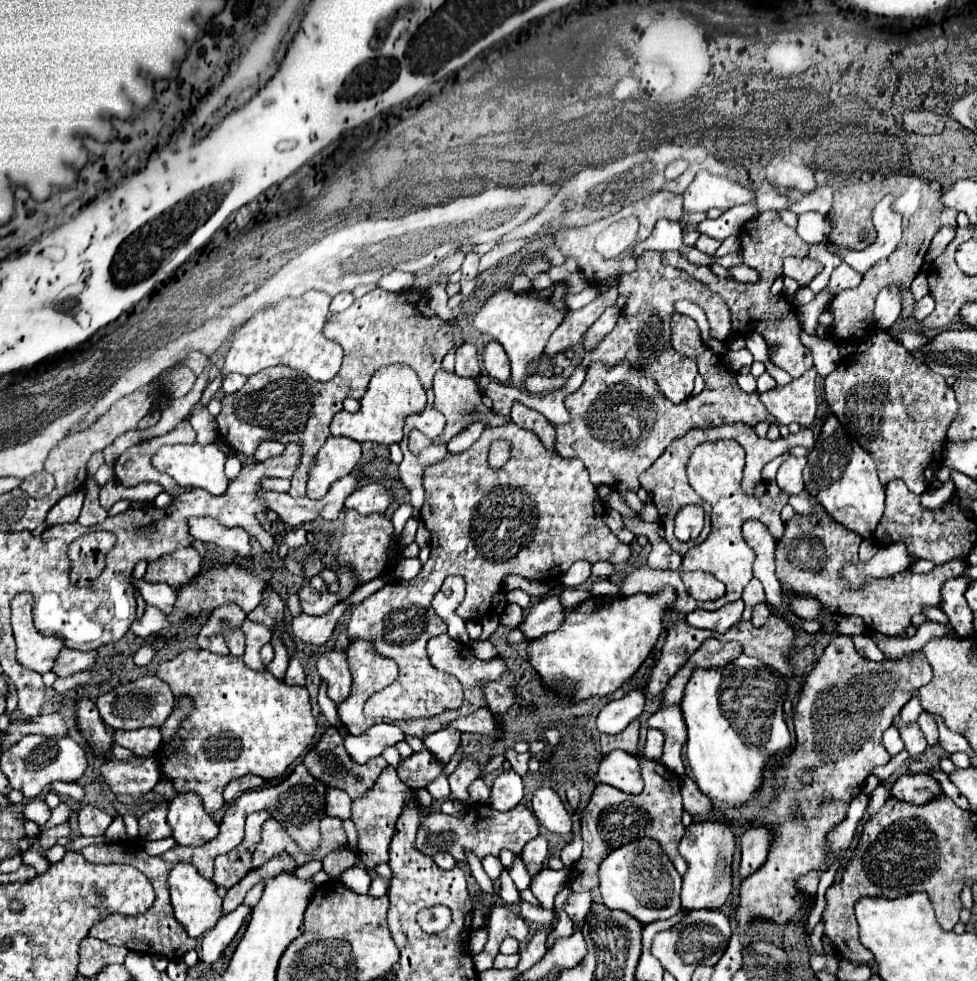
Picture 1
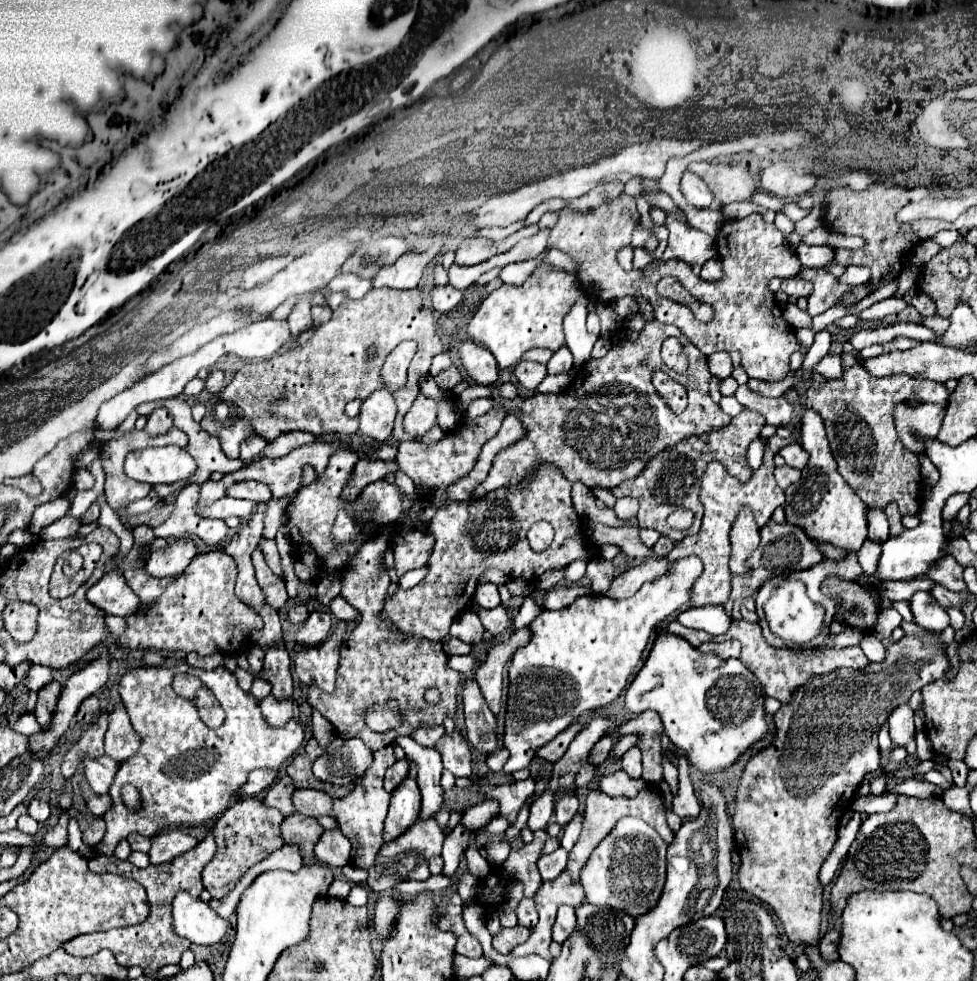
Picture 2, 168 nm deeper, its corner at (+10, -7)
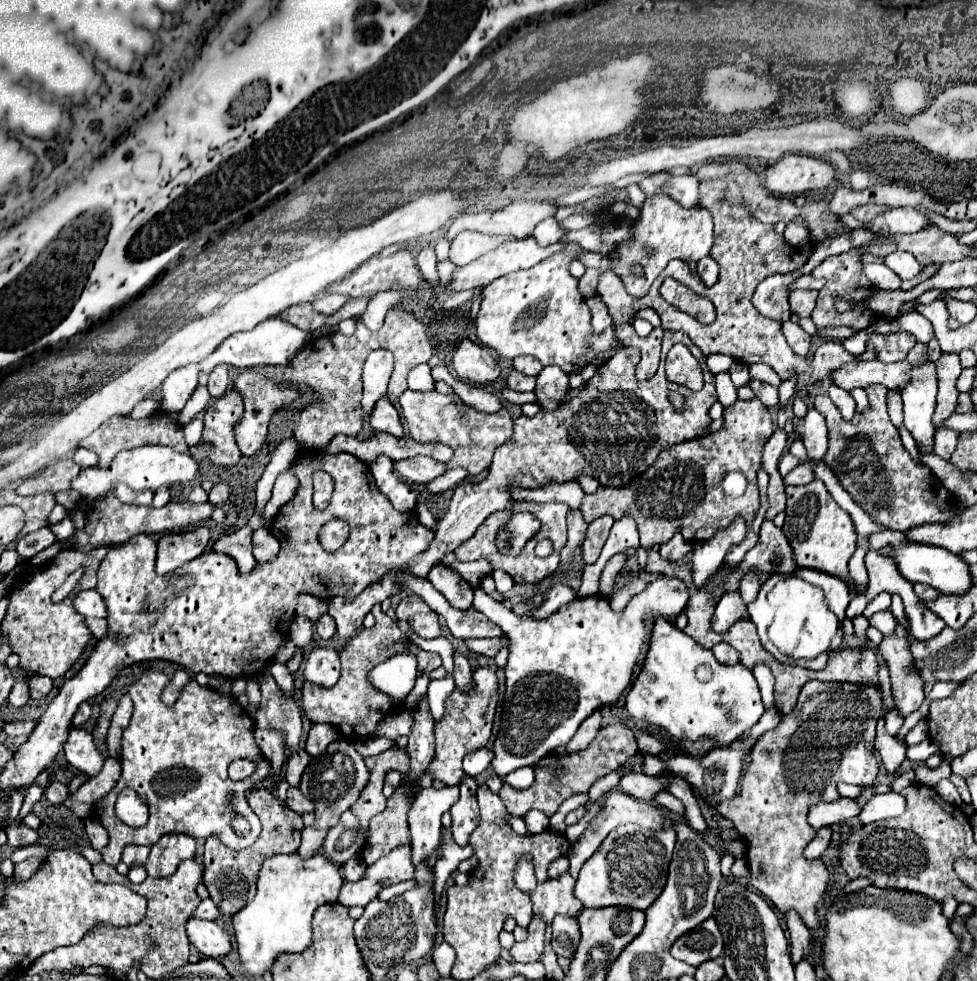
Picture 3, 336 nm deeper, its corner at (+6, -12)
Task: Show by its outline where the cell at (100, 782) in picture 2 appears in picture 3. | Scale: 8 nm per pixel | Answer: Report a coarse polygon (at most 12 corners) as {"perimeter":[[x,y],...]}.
{"perimeter":[[70,728],[64,754],[70,766],[96,776],[104,758],[92,732]]}

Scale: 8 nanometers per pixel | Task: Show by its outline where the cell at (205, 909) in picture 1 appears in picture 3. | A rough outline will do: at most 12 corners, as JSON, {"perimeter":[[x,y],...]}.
{"perimeter":[[190,918],[186,934],[206,958],[228,956],[228,932],[216,922]]}

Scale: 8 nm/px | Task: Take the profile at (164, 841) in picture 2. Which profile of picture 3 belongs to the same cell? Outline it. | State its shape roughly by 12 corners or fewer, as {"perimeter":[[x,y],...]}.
{"perimeter":[[166,834],[144,864],[162,878],[194,858],[196,842],[186,834]]}

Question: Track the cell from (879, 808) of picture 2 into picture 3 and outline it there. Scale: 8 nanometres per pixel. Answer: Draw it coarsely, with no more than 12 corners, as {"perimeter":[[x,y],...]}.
{"perimeter":[[854,800],[820,802],[810,806],[808,824],[820,830],[848,822],[860,814]]}

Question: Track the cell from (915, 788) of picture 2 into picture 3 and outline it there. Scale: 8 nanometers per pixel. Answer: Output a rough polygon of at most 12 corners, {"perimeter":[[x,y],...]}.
{"perimeter":[[876,794],[864,804],[860,824],[902,816],[904,798]]}

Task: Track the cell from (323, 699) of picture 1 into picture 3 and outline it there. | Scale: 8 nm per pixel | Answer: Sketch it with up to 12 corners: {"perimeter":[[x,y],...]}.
{"perimeter":[[312,724],[304,750],[320,756],[334,742],[330,724]]}

